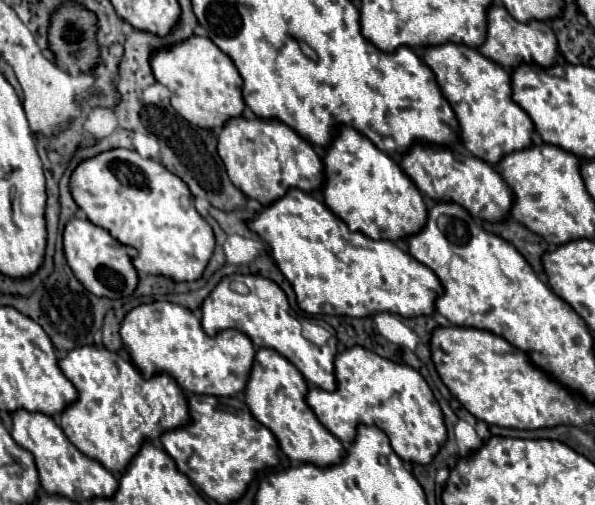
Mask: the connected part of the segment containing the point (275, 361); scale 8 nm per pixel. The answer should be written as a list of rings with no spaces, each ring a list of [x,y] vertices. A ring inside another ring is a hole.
[[[259,349],[255,353],[249,379],[245,385],[245,403],[253,417],[263,423],[277,437],[281,451],[293,461],[313,461],[313,465],[335,465],[345,453],[341,441],[331,435],[305,403],[307,381],[289,365],[289,361],[275,349]]]

